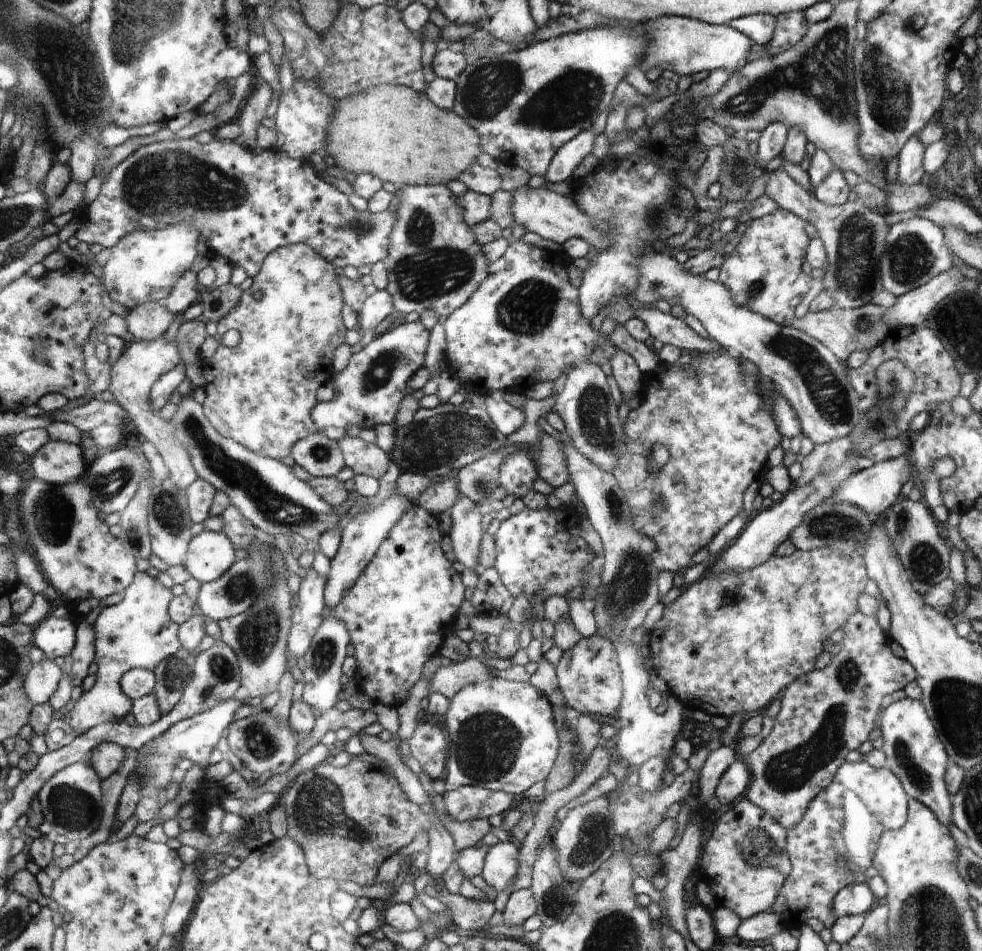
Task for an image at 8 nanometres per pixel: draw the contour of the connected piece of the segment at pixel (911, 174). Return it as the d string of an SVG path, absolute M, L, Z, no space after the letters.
M914 136L902 147L898 153L897 180L903 185L917 185L924 178L923 154L925 146Z

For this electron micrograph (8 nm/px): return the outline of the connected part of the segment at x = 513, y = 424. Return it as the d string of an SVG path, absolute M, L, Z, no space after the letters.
M503 391L485 393L486 410L496 429L505 437L516 432L525 423L522 409L510 405L504 398Z

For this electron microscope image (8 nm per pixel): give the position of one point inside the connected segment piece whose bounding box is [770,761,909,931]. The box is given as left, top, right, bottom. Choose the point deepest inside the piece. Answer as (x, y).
(844, 822)

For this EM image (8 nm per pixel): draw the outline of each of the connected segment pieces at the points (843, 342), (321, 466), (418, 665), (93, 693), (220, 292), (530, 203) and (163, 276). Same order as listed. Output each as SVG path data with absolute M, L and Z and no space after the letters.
M868 303L855 309L840 309L834 306L827 311L810 312L795 320L793 326L825 344L840 360L845 363L854 350L872 350L887 337L892 330L884 320L885 307Z
M318 432L298 441L289 455L312 477L332 478L345 467L337 440Z
M417 503L410 504L404 511L388 537L381 542L371 564L341 604L332 610L332 616L338 617L346 626L354 646L357 672L353 680L358 690L366 694L374 704L389 706L394 702L402 702L420 680L424 665L438 652L446 628L450 628L450 622L458 614L458 608L464 600L464 584L460 580L460 573L452 570L452 564L446 560L440 548L442 534L438 520Z
M138 571L134 582L123 592L122 600L100 612L93 624L96 633L95 661L98 665L96 682L66 716L62 710L62 719L78 734L96 725L124 720L133 708L133 701L121 689L124 674L133 668L154 672L162 661L182 648L180 625L169 614L173 597L171 589L162 585L158 578L146 571Z
M229 282L215 289L203 289L200 293L203 306L200 320L217 323L238 304L241 292L238 286Z
M528 185L521 186L512 194L513 222L515 225L520 224L522 228L525 227L527 232L534 232L534 234L560 245L572 237L584 239L597 251L601 251L607 245L605 235L594 228L592 224L594 218L587 215L571 195L556 193L545 185L539 188L530 188Z
M186 223L130 233L111 248L110 258L103 266L103 285L108 300L128 310L145 302L164 302L181 280L180 276L192 266L198 241L197 230Z

